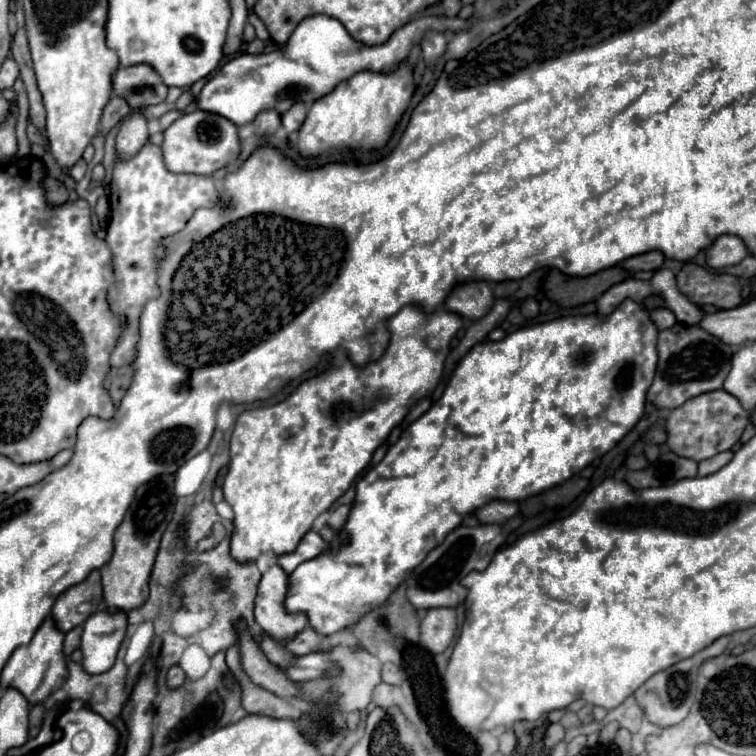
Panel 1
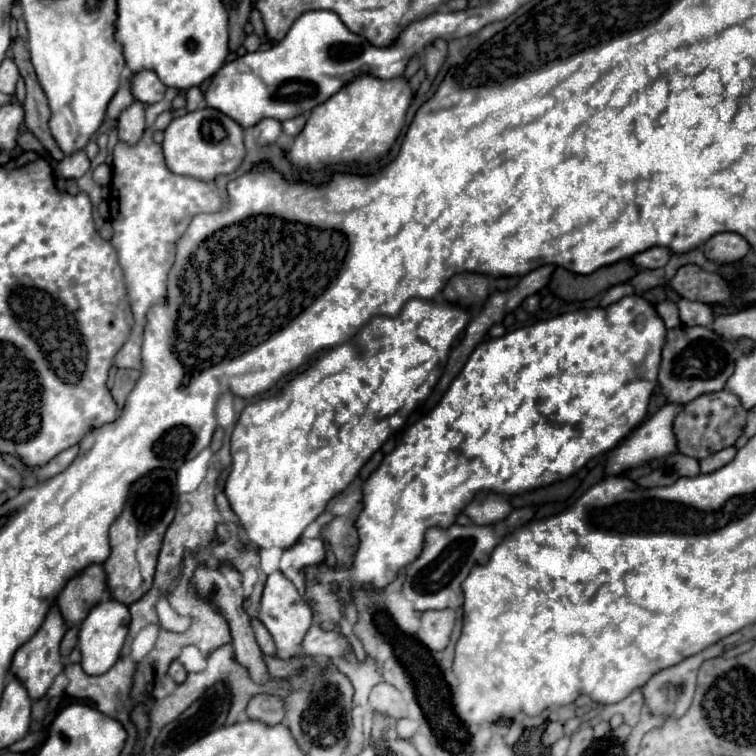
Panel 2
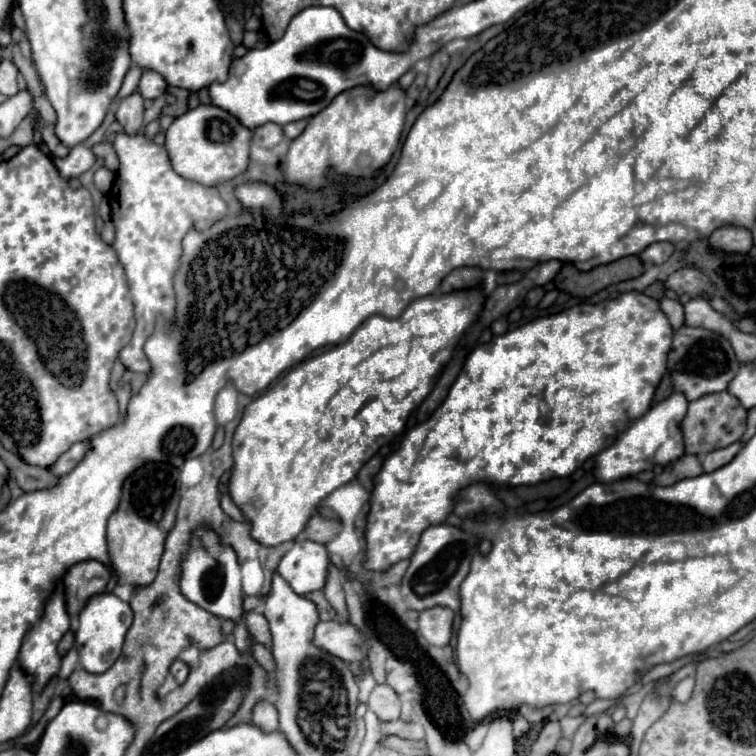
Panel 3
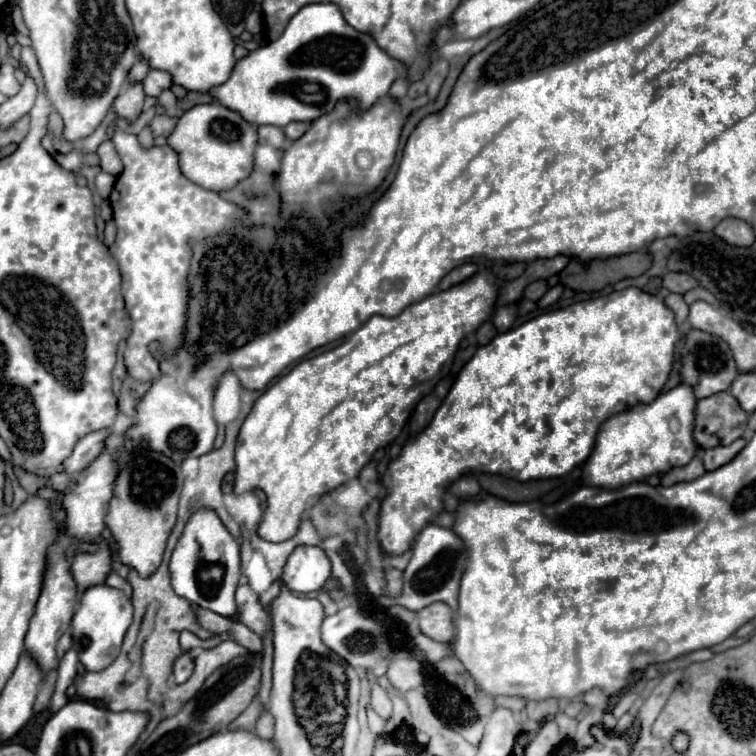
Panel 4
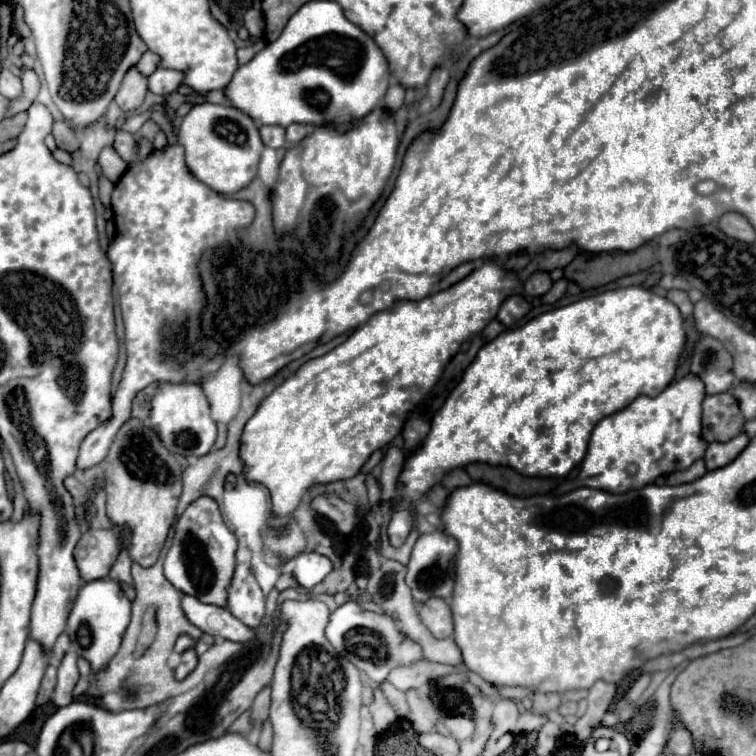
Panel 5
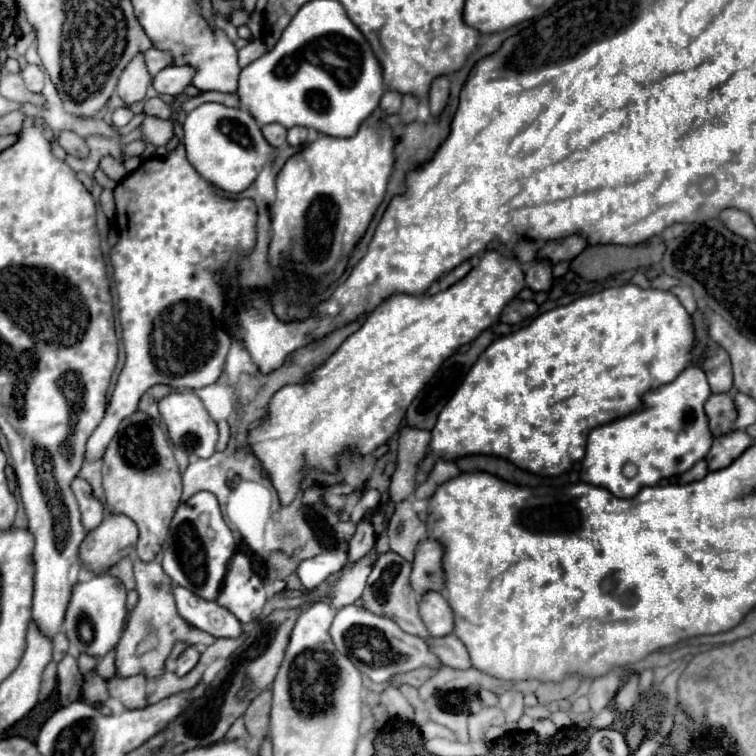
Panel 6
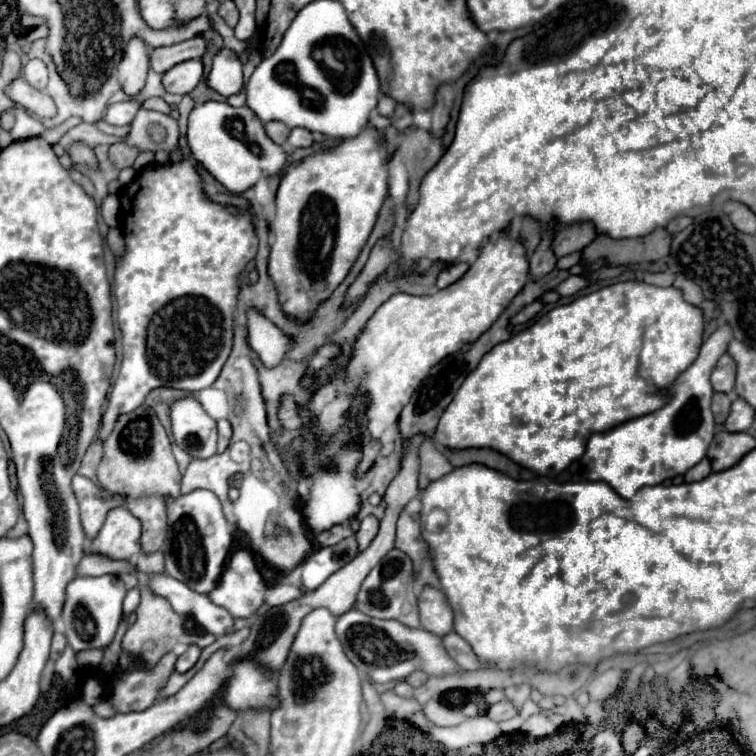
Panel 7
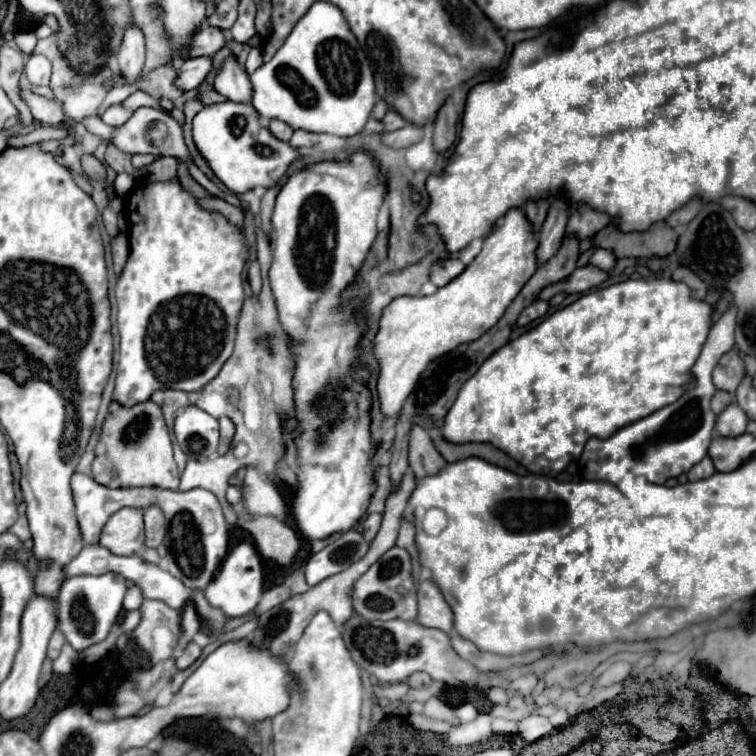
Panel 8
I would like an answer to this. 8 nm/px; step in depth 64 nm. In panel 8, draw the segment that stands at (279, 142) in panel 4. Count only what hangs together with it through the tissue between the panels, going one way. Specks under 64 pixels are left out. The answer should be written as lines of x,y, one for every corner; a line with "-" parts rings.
272,120
272,122
270,122
270,132
272,132
278,140
284,140
284,142
288,142
290,136
294,134
294,130
292,130
286,122
282,122
282,120

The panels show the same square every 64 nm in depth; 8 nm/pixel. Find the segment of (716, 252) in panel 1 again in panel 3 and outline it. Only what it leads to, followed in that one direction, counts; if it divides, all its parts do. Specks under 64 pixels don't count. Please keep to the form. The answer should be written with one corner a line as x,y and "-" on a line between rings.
728,224
712,232
710,244
716,244
716,248
728,248
728,252
748,252
752,248
752,234
746,228

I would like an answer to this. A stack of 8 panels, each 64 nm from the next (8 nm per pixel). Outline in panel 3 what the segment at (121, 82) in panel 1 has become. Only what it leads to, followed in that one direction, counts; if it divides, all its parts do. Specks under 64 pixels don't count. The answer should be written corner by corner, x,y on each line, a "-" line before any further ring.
146,70
142,80
140,80
140,84
138,84
138,92
144,98
150,98
150,100
160,98
166,92
166,88
168,88
166,80
158,72
154,72
154,70

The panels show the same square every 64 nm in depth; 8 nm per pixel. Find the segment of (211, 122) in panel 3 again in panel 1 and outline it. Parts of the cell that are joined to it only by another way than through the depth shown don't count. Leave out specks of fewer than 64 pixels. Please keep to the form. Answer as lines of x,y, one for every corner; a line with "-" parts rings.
194,110
174,120
172,126
164,132
162,152
164,152
164,164
170,172
212,176
216,170
226,168
230,162
234,162
240,156
238,128
234,122
226,120
220,114

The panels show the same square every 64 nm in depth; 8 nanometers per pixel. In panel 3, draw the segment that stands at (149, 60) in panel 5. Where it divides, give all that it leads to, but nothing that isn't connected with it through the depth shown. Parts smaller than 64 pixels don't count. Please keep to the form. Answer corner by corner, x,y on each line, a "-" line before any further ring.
130,66
130,70
128,70
128,74
126,74
126,78
124,78
124,84
122,84
116,100
122,100
124,96
128,96
128,94
132,94
132,92
136,90
142,72
144,72
144,70
142,70
140,66

